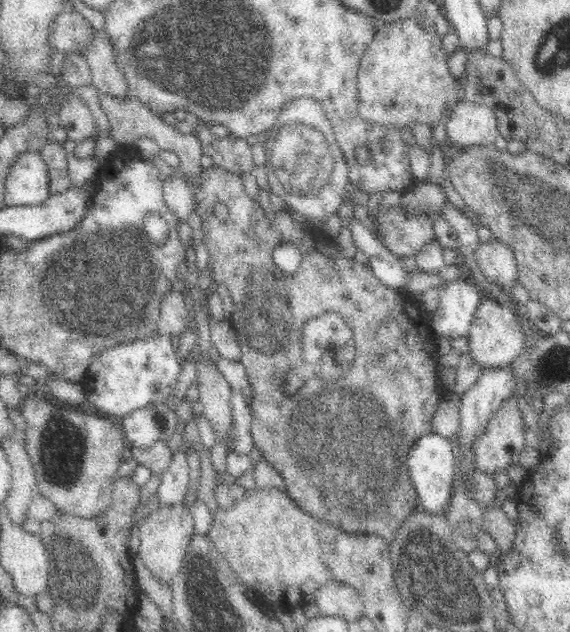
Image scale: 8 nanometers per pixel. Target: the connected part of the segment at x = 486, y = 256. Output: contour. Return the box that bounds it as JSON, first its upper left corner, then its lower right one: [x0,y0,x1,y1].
[473,238,518,291]

